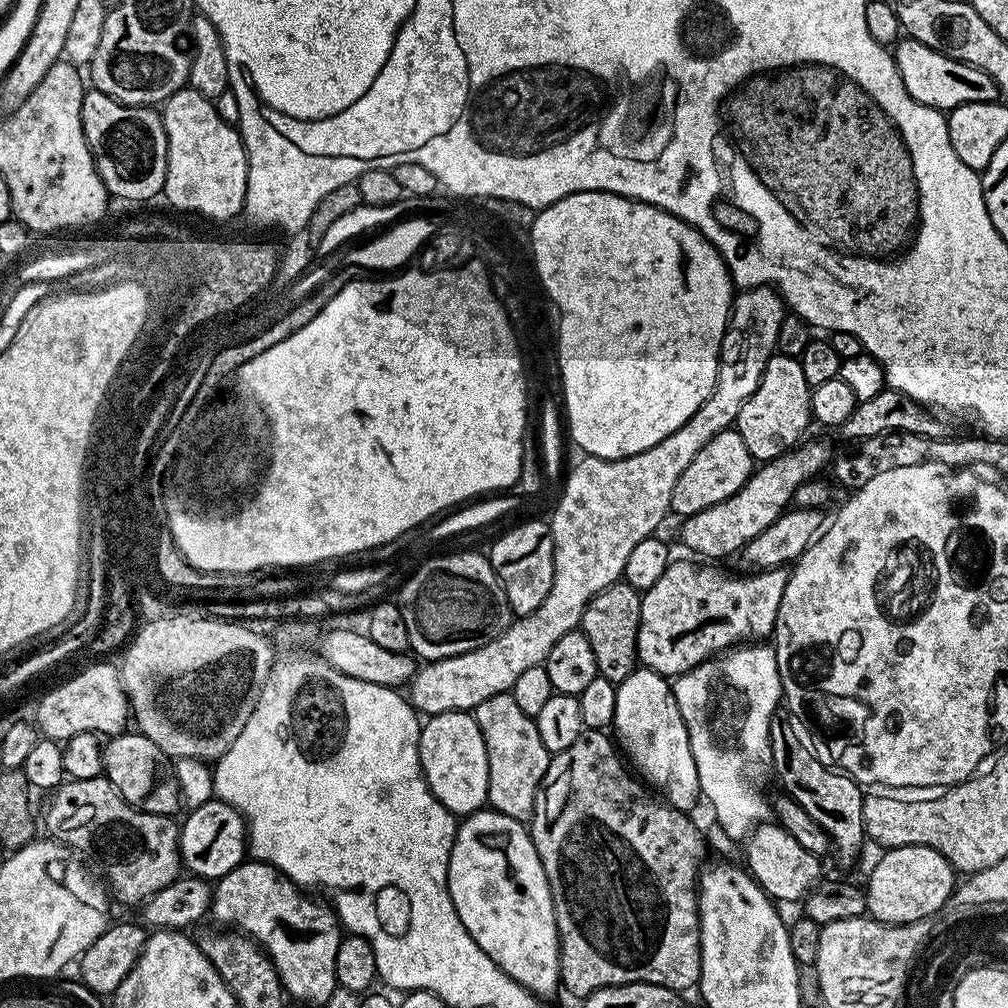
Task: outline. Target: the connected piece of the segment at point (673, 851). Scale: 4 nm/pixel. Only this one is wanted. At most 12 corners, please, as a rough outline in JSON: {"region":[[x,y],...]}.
{"region":[[607,731],[532,841],[577,998],[700,982],[704,836]]}

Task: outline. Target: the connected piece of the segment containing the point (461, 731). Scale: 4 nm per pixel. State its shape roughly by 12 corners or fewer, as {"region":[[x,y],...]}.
{"region":[[443,712],[420,730],[420,765],[453,816],[488,804],[475,715]]}

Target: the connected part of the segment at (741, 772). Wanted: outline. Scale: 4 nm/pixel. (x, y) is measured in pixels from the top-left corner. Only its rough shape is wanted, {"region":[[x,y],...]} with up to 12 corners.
{"region":[[776,650],[675,677],[703,799],[743,841],[770,816]]}

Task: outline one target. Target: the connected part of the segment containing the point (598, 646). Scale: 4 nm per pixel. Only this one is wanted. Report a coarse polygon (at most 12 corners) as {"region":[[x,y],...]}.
{"region":[[617,582],[580,619],[597,673],[620,684],[638,667],[641,593]]}

